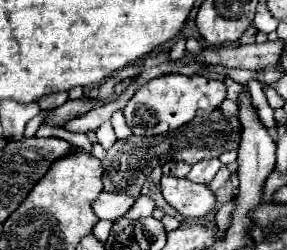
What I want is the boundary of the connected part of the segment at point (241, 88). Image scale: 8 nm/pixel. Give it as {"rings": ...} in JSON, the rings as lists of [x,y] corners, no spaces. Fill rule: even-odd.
{"rings":[[[226,78],[226,81],[224,81],[224,84],[226,85],[227,89],[227,98],[228,99],[236,99],[238,94],[241,92],[249,92],[246,85],[240,84],[235,82],[234,80],[230,78]]]}

